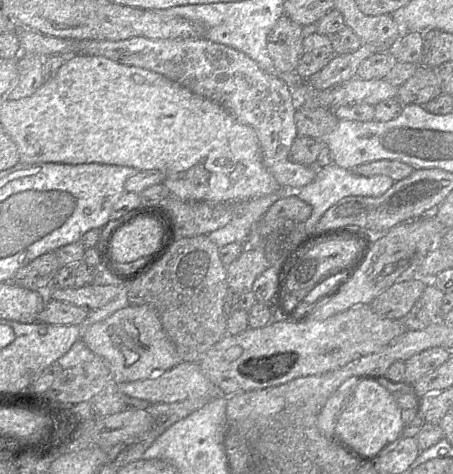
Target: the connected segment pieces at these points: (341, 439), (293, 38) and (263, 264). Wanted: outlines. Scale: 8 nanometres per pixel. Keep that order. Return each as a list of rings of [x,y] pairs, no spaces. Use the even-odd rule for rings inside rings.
[[[375,376],[361,378],[354,392],[336,422],[335,433],[330,439],[346,445],[361,455],[373,455],[394,448],[401,439],[404,423],[402,409],[397,405],[393,394],[382,386]]]
[[[283,14],[267,35],[269,57],[280,72],[296,70],[303,49],[302,27]]]
[[[244,249],[240,256],[227,266],[227,283],[239,293],[252,291],[256,278],[269,268],[262,250]]]

